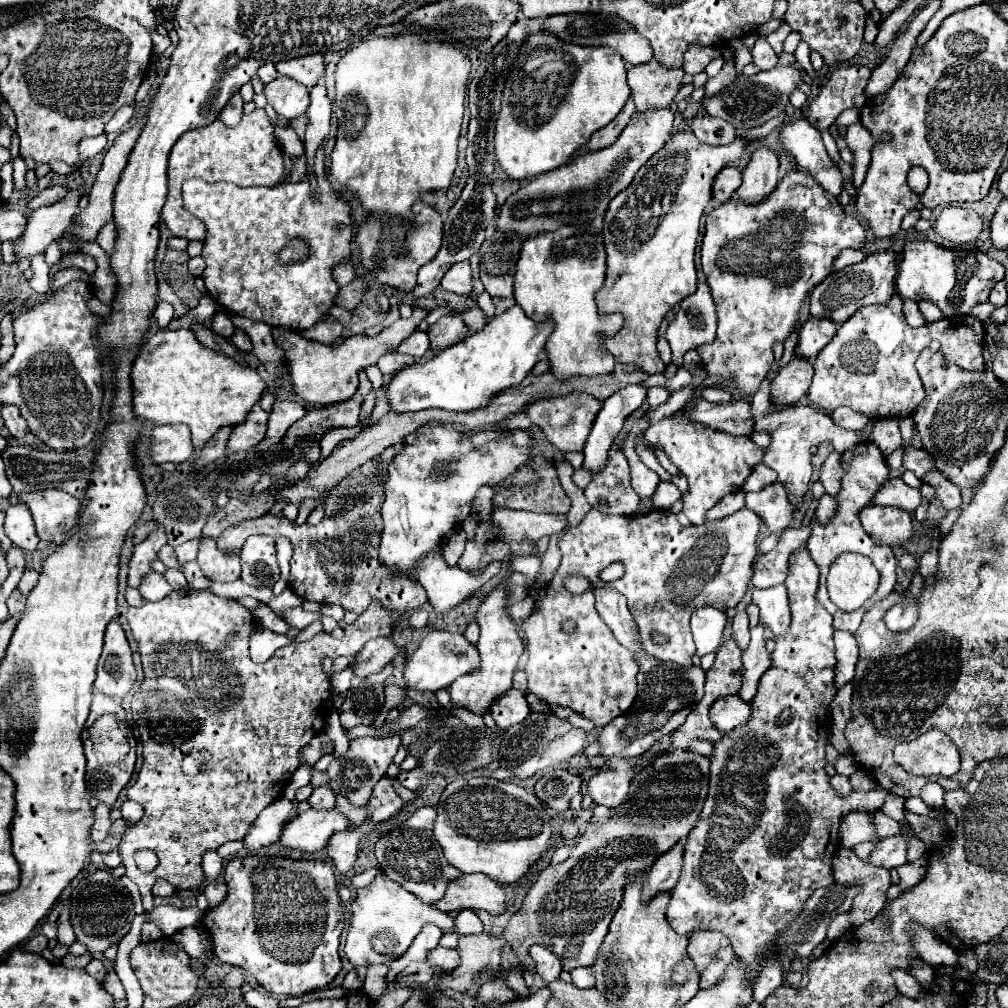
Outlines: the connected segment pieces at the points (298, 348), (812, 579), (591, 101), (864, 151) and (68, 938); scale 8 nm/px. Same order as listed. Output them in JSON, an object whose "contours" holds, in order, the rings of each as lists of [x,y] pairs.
{"contours":[[[[414,306],[414,312],[410,318],[406,320],[398,318],[392,326],[384,328],[376,338],[366,338],[364,334],[358,334],[358,336],[346,338],[340,346],[324,346],[320,342],[306,340],[298,334],[294,334],[294,338],[290,334],[290,342],[286,342],[286,346],[276,342],[286,352],[286,372],[290,372],[288,380],[292,382],[294,394],[300,400],[308,402],[310,406],[328,406],[328,404],[352,398],[352,394],[358,388],[360,368],[372,366],[378,362],[380,356],[396,350],[398,344],[418,328],[420,320],[424,320],[426,314],[428,314],[426,308]]],[[[798,548],[796,552],[790,554],[790,572],[788,578],[784,582],[784,586],[788,588],[788,598],[790,598],[790,610],[792,610],[792,622],[790,628],[784,636],[776,638],[776,650],[772,652],[772,666],[770,670],[762,676],[760,686],[758,686],[758,694],[752,700],[754,706],[754,714],[752,718],[744,724],[738,726],[734,732],[728,732],[722,736],[722,740],[716,742],[714,746],[714,754],[710,758],[710,790],[708,790],[708,798],[704,802],[702,814],[698,818],[698,824],[694,826],[694,830],[688,834],[686,838],[686,848],[684,848],[684,868],[680,874],[678,884],[672,888],[672,898],[666,910],[666,918],[670,922],[670,926],[678,932],[678,934],[692,934],[694,930],[718,930],[722,934],[726,934],[730,938],[730,946],[734,948],[734,952],[738,954],[738,958],[742,958],[742,964],[748,972],[748,986],[754,992],[754,1002],[764,1002],[766,996],[770,992],[774,992],[774,988],[778,988],[782,984],[782,954],[776,948],[776,940],[790,928],[792,920],[802,912],[802,904],[808,900],[808,896],[822,886],[830,886],[834,882],[832,876],[832,856],[838,852],[840,848],[840,840],[838,840],[838,826],[840,826],[840,818],[846,816],[848,812],[854,810],[864,810],[864,812],[874,812],[884,804],[884,798],[888,796],[888,792],[878,784],[876,790],[864,792],[864,790],[854,790],[848,798],[840,798],[836,796],[836,792],[830,786],[830,778],[824,770],[826,766],[826,744],[828,744],[828,732],[830,732],[830,722],[828,722],[828,706],[836,694],[834,690],[834,664],[836,664],[836,656],[834,656],[834,642],[832,642],[832,634],[834,634],[834,626],[832,626],[832,616],[816,602],[816,590],[818,590],[818,566],[814,564],[814,560],[810,558],[810,554],[806,552],[806,548]]],[[[534,28],[528,42],[520,50],[520,58],[514,64],[514,70],[508,74],[502,98],[502,110],[496,122],[496,158],[502,170],[516,180],[534,178],[542,172],[554,170],[570,160],[570,154],[580,150],[592,132],[600,130],[612,122],[618,112],[624,108],[630,96],[626,84],[626,66],[622,56],[612,48],[584,48],[562,44],[554,36]]],[[[857,122],[848,126],[846,130],[846,142],[848,148],[854,152],[854,186],[859,189],[862,186],[868,167],[870,166],[870,152],[874,146],[874,138],[870,136],[868,128],[864,128],[861,122]]],[[[62,912],[58,918],[58,942],[70,946],[74,940],[76,940],[76,936],[70,926],[70,916],[68,916],[68,912]]]]}

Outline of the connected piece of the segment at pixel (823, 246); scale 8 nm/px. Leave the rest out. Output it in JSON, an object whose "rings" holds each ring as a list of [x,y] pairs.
{"rings":[[[790,170],[784,174],[784,178],[776,184],[774,192],[770,196],[766,196],[766,200],[762,200],[762,204],[742,204],[742,200],[738,200],[738,194],[734,194],[726,204],[714,208],[708,216],[706,216],[706,232],[702,238],[702,272],[706,274],[706,282],[712,290],[712,298],[716,304],[716,312],[718,312],[718,330],[716,330],[716,338],[712,344],[706,344],[702,348],[696,348],[698,356],[702,358],[704,370],[708,372],[708,376],[720,376],[724,388],[732,388],[738,394],[742,394],[744,398],[752,398],[760,386],[760,382],[764,380],[766,372],[770,370],[770,364],[774,360],[774,344],[776,342],[784,342],[798,326],[798,318],[800,318],[800,308],[802,304],[808,300],[810,292],[814,290],[814,286],[818,286],[830,272],[832,272],[832,264],[836,260],[836,256],[846,250],[862,250],[866,244],[866,224],[860,220],[860,216],[852,216],[844,210],[844,206],[838,202],[838,198],[830,196],[822,186],[818,186],[818,182],[814,180],[814,176],[810,176],[810,172],[804,170]]]}

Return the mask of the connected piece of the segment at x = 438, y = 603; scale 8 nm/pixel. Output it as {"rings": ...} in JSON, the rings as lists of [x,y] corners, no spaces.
{"rings":[[[436,552],[422,558],[422,564],[414,576],[424,586],[432,610],[436,614],[448,614],[460,602],[470,598],[476,588],[482,588],[482,584],[486,584],[494,572],[498,572],[498,564],[492,564],[482,576],[470,576],[456,566],[448,566],[442,560],[442,554]]]}

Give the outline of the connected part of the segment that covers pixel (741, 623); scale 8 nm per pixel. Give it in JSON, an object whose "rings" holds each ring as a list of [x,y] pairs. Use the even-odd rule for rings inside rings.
{"rings":[[[736,612],[734,624],[732,624],[732,636],[738,642],[742,650],[746,650],[750,642],[750,632],[748,632],[748,614],[746,612]]]}

